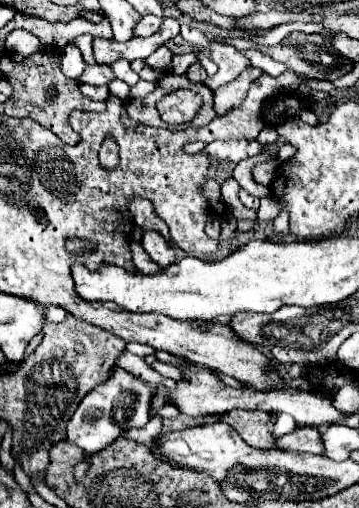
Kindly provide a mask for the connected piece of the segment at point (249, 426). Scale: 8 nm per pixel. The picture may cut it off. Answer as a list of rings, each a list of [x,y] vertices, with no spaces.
[[[234,409],[234,411],[228,411],[224,415],[206,419],[206,423],[212,423],[212,421],[232,423],[232,427],[240,433],[240,437],[244,437],[244,441],[252,447],[258,447],[258,449],[272,449],[274,447],[274,439],[270,435],[272,425],[274,425],[272,413]]]

